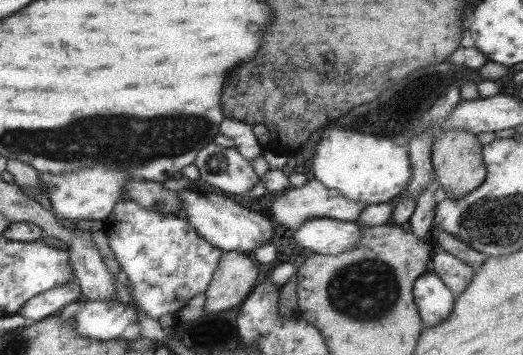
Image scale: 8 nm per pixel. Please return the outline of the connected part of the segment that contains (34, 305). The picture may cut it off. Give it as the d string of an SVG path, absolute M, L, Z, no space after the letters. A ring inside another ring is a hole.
M73 280L65 286L53 288L38 297L33 297L18 312L25 320L31 319L35 322L45 320L49 316L58 315L63 306L75 302L81 293L79 283Z

